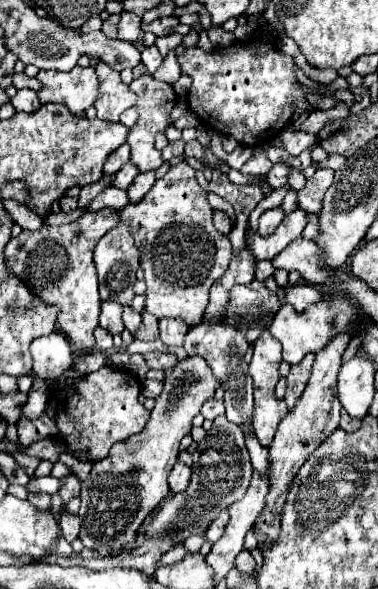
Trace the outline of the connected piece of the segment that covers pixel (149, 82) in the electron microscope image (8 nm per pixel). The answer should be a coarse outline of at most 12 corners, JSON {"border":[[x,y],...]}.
{"border":[[152,75],[130,83],[140,113],[130,159],[140,171],[164,163],[154,147],[170,125],[176,93]]}

